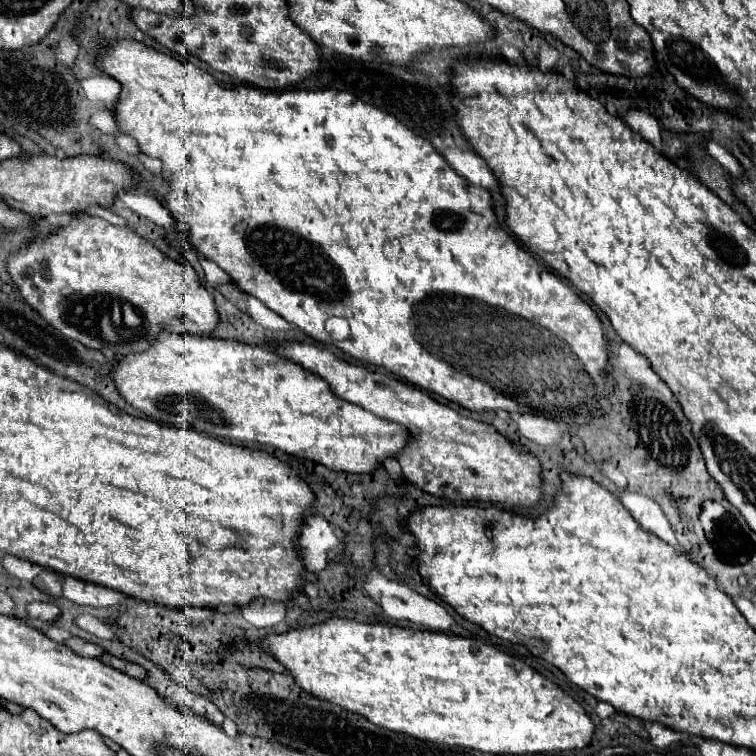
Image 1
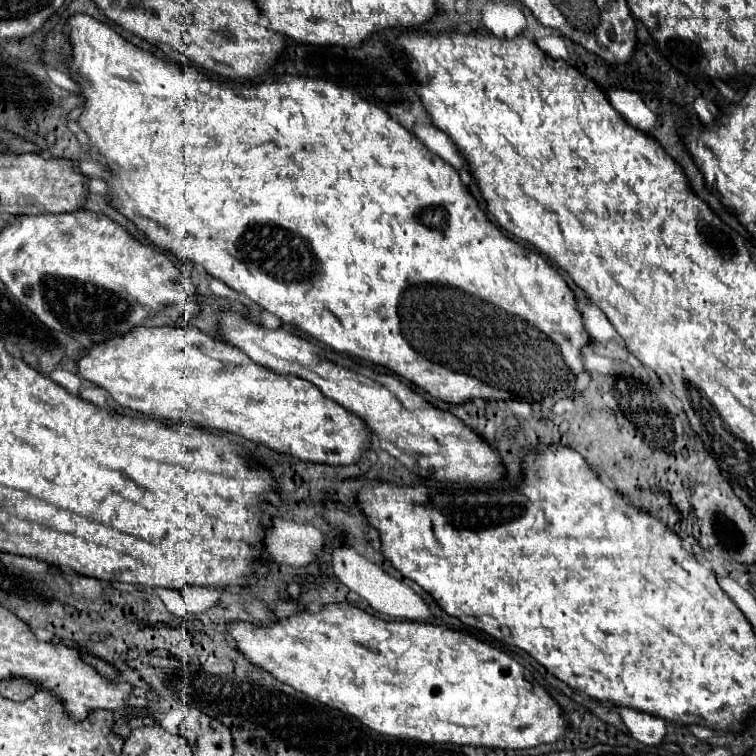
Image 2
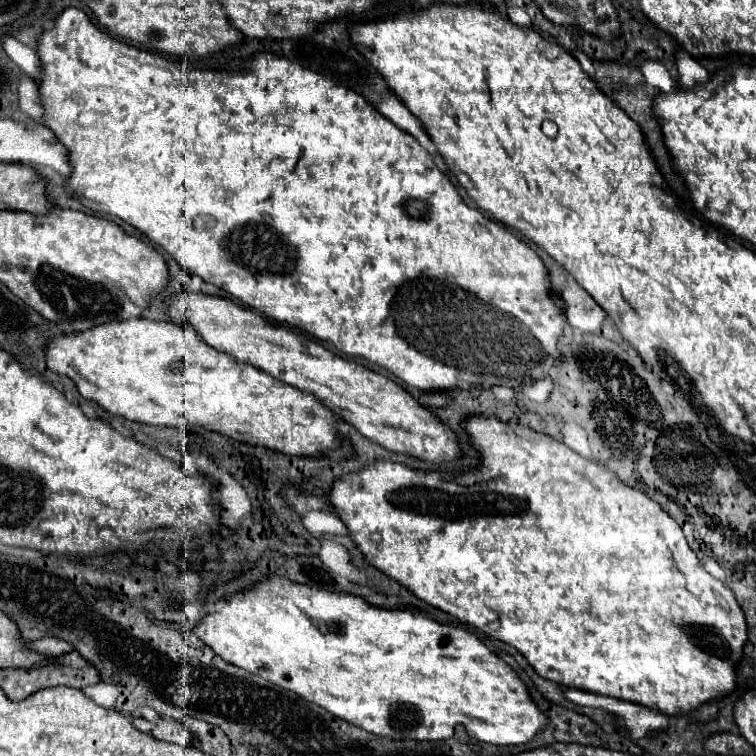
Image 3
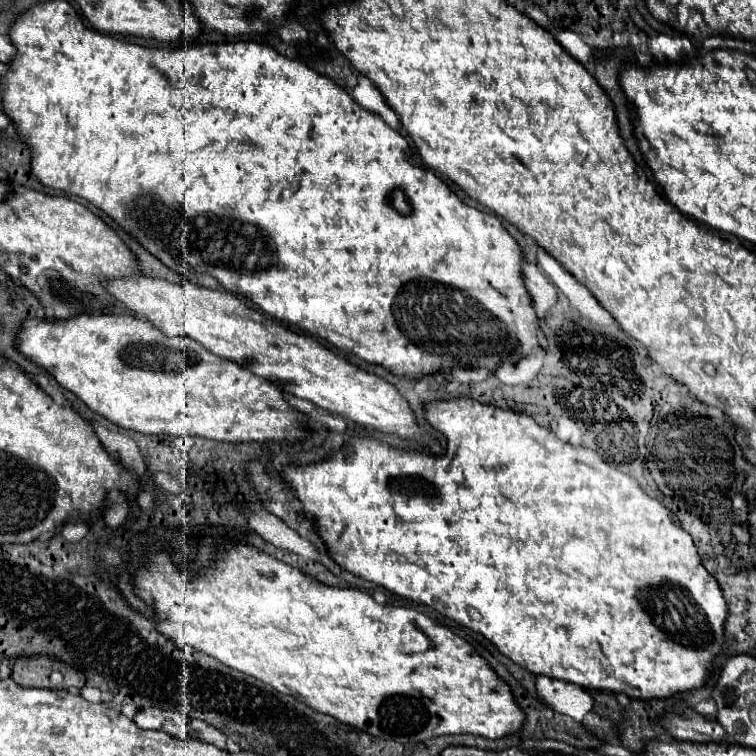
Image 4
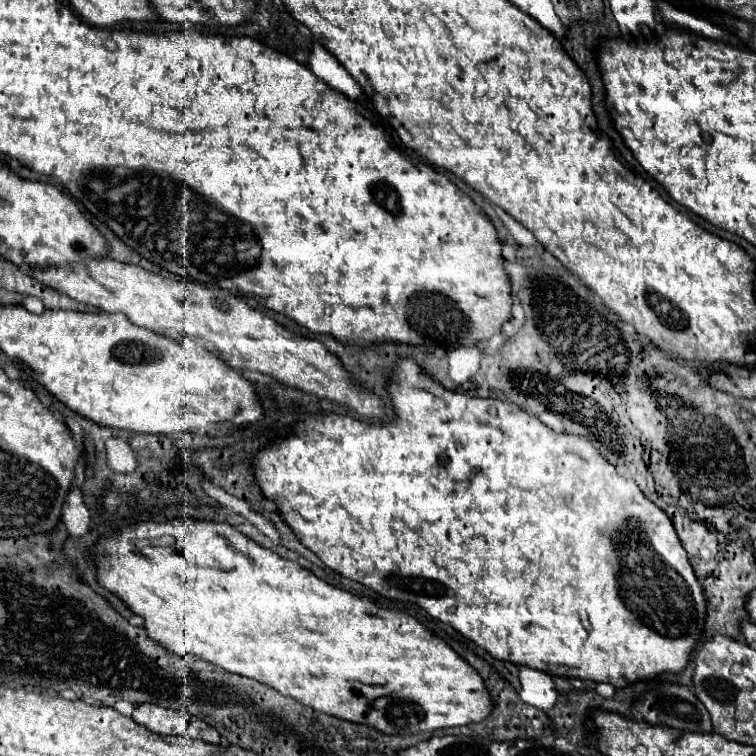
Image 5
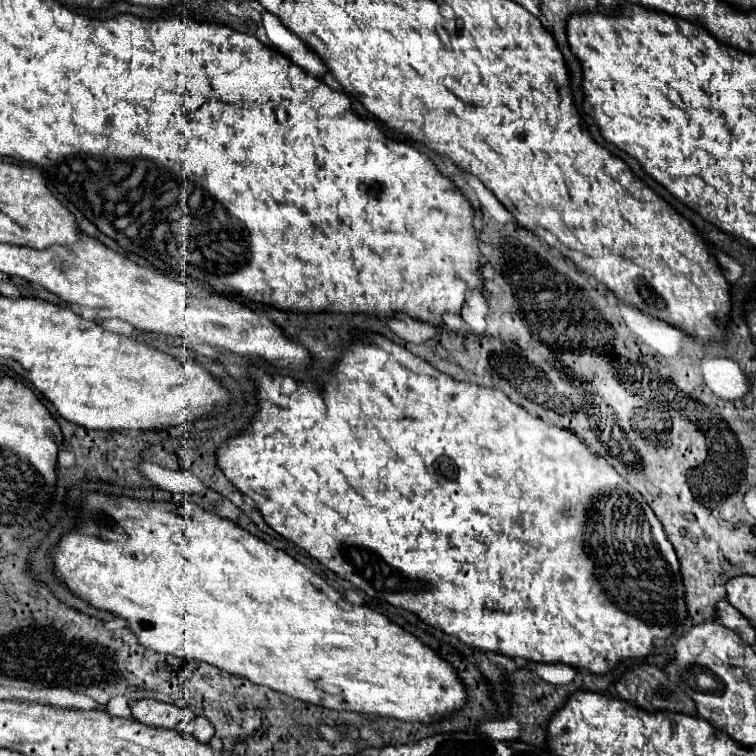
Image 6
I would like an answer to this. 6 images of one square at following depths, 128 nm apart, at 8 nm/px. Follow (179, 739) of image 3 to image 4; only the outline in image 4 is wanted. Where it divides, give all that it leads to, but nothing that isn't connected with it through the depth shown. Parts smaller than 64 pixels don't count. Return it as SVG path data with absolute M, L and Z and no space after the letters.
M160 708L138 710L134 716L134 722L138 722L140 728L144 728L144 730L160 730L160 732L166 732L174 738L184 740L190 736L190 728L188 728L186 718L178 712L172 712L172 710L160 710Z

